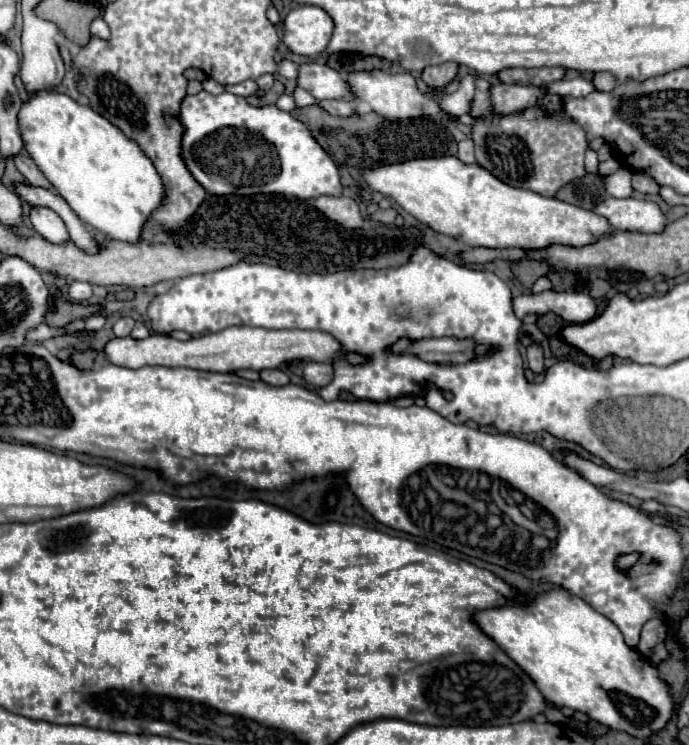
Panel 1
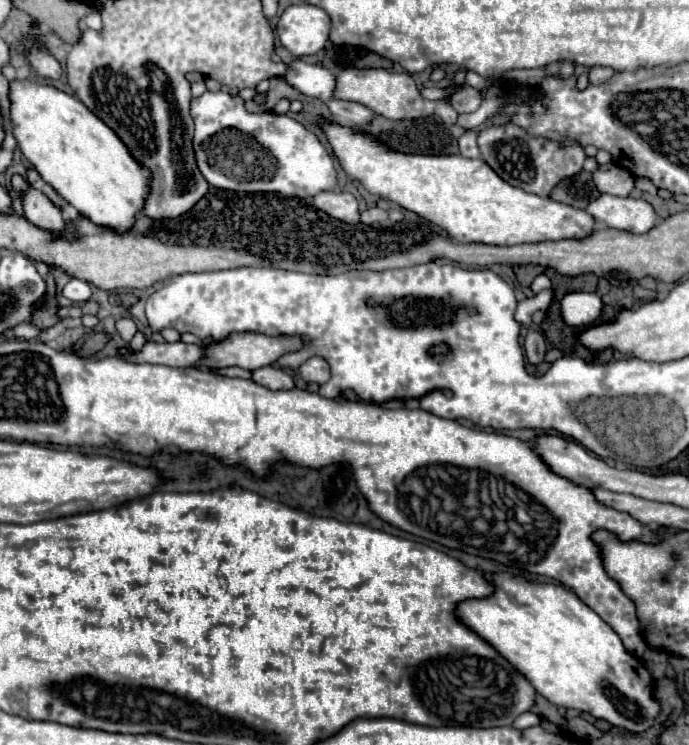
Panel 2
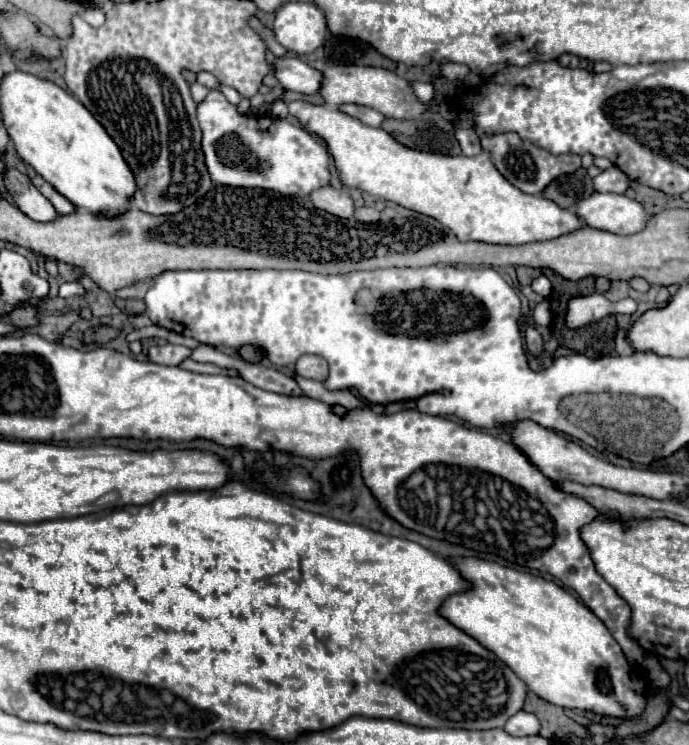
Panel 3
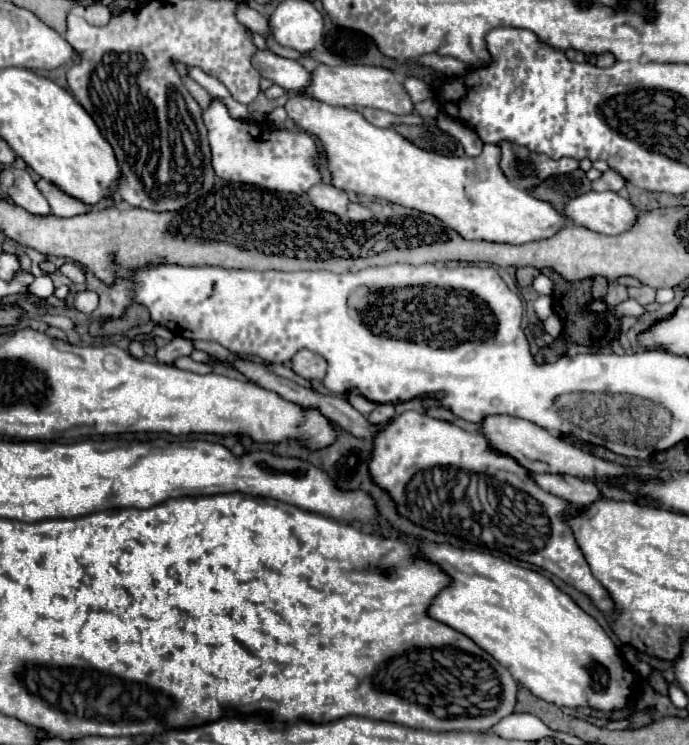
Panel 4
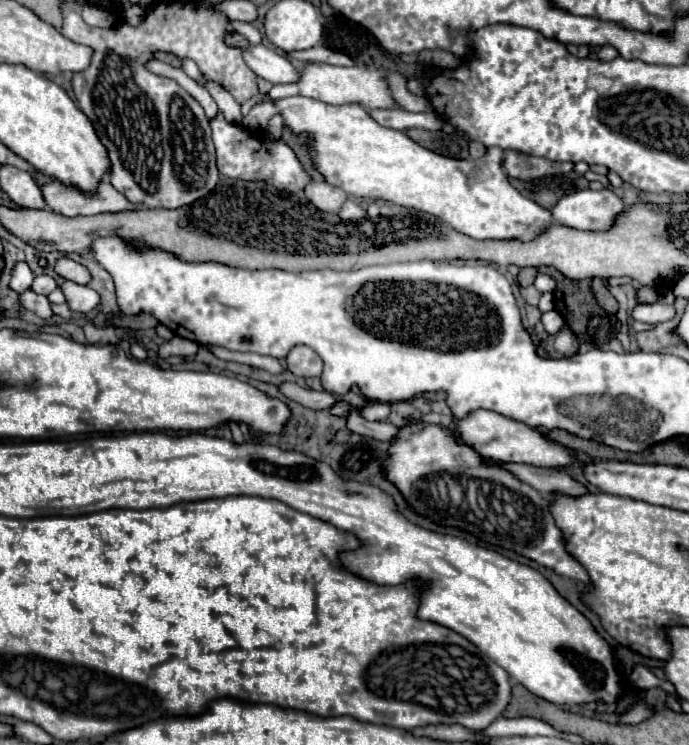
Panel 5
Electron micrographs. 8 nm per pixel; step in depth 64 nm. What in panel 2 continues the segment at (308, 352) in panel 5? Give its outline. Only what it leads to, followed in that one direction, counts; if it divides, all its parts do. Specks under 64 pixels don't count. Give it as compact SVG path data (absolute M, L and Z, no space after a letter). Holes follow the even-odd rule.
M312 356L300 366L300 376L306 382L316 382L316 384L326 384L330 380L330 366L324 358Z

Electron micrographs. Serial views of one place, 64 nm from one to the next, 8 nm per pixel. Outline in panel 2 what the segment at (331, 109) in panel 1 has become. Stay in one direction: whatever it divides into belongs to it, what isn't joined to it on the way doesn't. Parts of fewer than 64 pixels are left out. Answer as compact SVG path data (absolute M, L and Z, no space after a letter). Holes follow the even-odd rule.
M328 100L326 102L328 110L344 124L368 124L374 116L374 112L358 102L350 102L350 100Z

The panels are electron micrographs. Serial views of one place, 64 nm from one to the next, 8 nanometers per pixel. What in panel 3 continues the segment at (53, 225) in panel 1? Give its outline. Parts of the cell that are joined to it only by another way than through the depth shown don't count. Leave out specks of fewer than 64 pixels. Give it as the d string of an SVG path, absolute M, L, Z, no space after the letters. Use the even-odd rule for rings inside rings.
M6 170L4 174L4 184L6 190L12 194L12 198L16 200L18 208L32 220L36 222L48 222L48 220L56 220L58 212L56 208L52 208L50 200L44 198L30 182L30 178L18 170Z

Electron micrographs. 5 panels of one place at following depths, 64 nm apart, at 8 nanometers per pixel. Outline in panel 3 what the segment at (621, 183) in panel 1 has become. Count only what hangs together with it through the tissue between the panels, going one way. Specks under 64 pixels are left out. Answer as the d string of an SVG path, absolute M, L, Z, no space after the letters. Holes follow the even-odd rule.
M610 166L608 170L600 172L596 178L593 178L593 185L596 192L614 192L614 194L624 194L630 188L632 180L620 172L620 168Z

